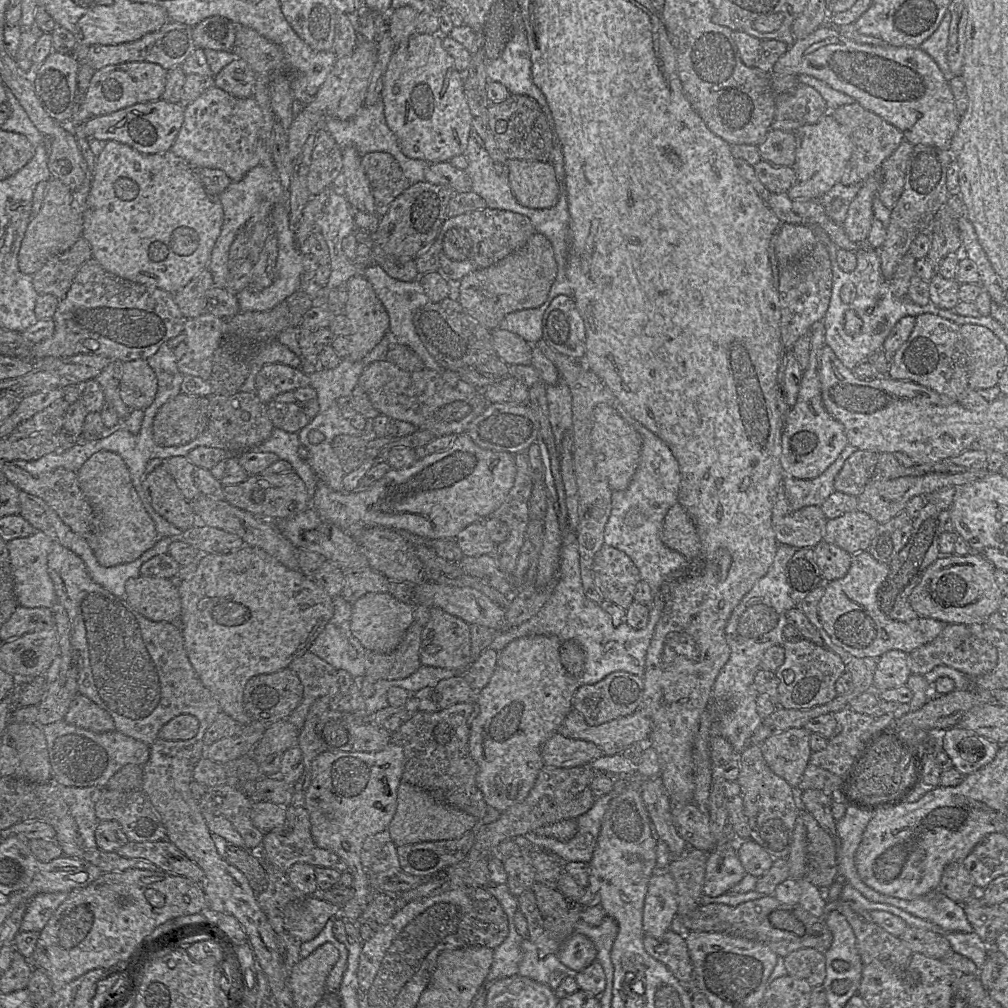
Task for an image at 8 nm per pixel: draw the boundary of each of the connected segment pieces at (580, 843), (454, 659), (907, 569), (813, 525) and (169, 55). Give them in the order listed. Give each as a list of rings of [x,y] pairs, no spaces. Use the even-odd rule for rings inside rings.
[[[614,776],[613,789],[608,794],[596,798],[593,806],[576,818],[578,831],[569,841],[562,842],[555,838],[540,836],[535,832],[529,832],[525,837],[540,851],[555,855],[563,863],[589,863],[609,804],[625,789],[628,783],[628,776]]]
[[[429,608],[429,621],[421,632],[420,663],[424,666],[446,668],[457,672],[464,671],[472,662],[470,625],[441,608]]]
[[[932,502],[925,503],[919,515],[913,520],[912,531],[907,543],[889,563],[889,572],[878,588],[879,608],[894,620],[909,621],[919,617],[909,603],[909,596],[920,582],[926,568],[941,556],[939,551],[940,511]]]
[[[783,486],[778,490],[771,520],[777,542],[797,549],[814,548],[822,541],[828,521],[821,506],[793,510]]]
[[[169,20],[159,29],[147,33],[143,37],[116,45],[91,45],[78,46],[73,55],[80,63],[86,63],[95,71],[108,65],[126,62],[150,62],[160,65],[165,70],[170,70],[182,63],[195,51],[197,46],[193,40],[193,27]]]

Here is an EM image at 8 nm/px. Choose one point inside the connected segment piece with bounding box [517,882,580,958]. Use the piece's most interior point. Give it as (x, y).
(550, 920)

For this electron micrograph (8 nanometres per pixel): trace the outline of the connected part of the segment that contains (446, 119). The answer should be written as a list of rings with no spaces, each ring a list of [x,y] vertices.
[[[413,34],[408,40],[396,47],[388,62],[381,91],[381,99],[384,104],[384,116],[387,126],[395,134],[399,147],[405,156],[413,159],[424,160],[429,164],[433,164],[447,162],[454,156],[465,155],[468,139],[472,134],[472,117],[464,93],[464,74],[456,69],[453,57],[444,49],[442,45],[442,35]]]

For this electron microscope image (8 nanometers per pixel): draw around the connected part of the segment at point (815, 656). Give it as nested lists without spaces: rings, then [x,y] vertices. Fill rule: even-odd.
[[[805,638],[797,642],[784,641],[785,660],[777,669],[778,679],[778,706],[786,709],[809,709],[826,704],[837,696],[835,683],[845,672],[846,664],[825,645],[817,645]],[[785,670],[794,672],[794,680],[787,684],[783,678]]]

